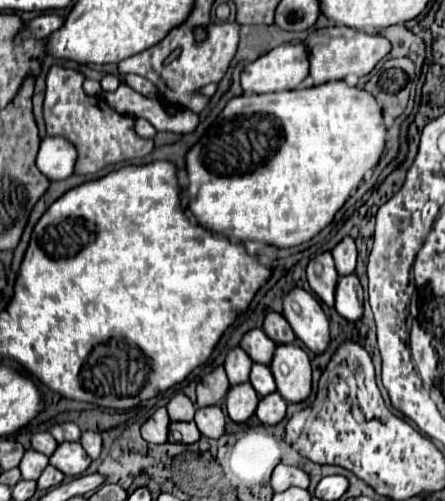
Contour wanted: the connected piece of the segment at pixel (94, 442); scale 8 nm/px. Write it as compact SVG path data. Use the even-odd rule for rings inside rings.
M85 431L79 439L81 447L85 449L85 453L89 453L91 459L97 459L101 453L101 435L95 431Z

